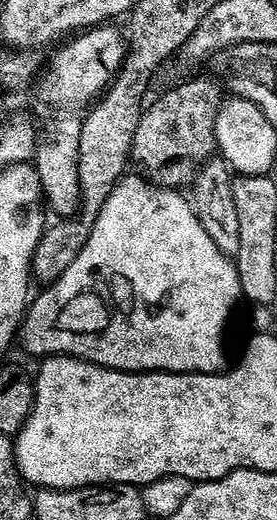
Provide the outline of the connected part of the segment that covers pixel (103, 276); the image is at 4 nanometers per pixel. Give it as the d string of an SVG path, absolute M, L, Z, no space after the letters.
M127 173L119 179L108 201L104 201L104 209L94 222L92 233L84 249L76 253L76 261L60 273L60 277L49 284L38 296L35 294L29 300L26 314L20 324L20 343L26 346L30 355L37 357L65 357L74 355L78 359L87 359L90 364L110 367L115 373L197 373L199 375L212 375L221 372L227 366L226 363L226 326L230 323L230 314L234 311L238 299L243 298L240 289L240 277L238 269L234 266L231 256L224 254L216 247L216 242L208 235L208 231L198 219L191 200L186 199L185 194L177 190L160 187L157 183L151 183L141 174Z

